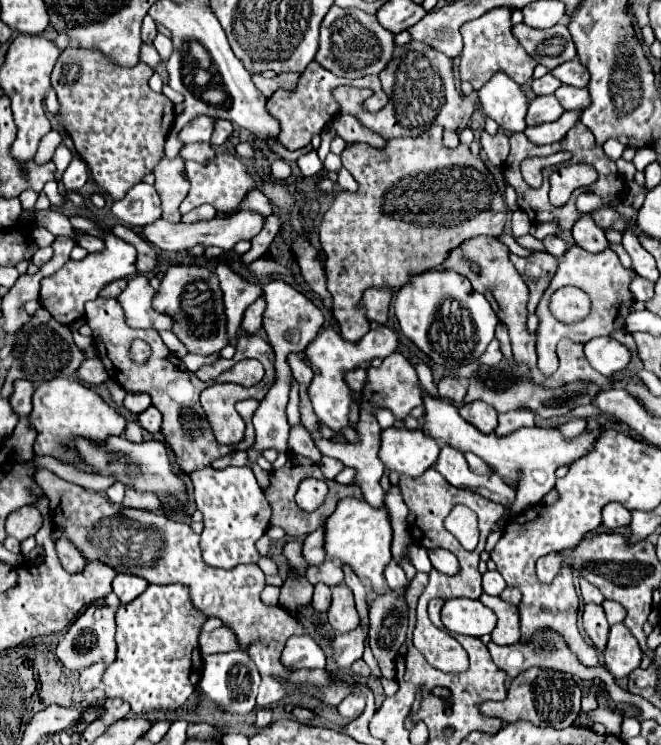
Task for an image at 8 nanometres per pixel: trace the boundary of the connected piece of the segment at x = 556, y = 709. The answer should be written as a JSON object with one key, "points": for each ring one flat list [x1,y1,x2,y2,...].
{"points":[[528,669,522,675,518,675,508,689,508,697,504,701,486,701,482,703,480,711,488,717,498,717,502,725,526,719,538,727,556,727,556,729,566,729,574,725,576,717,582,713,580,709,580,699,582,691,576,685,574,677,554,671,554,669]]}

